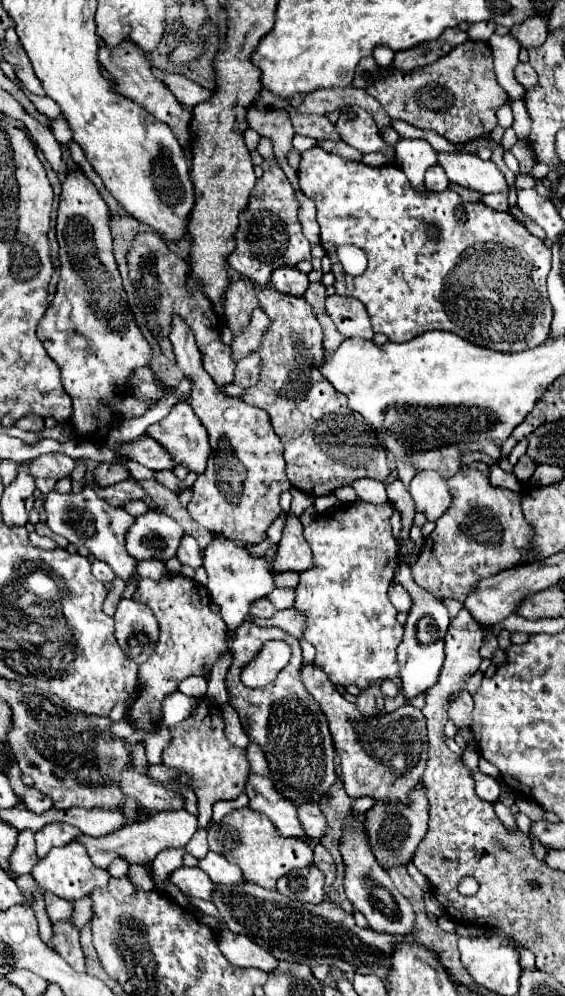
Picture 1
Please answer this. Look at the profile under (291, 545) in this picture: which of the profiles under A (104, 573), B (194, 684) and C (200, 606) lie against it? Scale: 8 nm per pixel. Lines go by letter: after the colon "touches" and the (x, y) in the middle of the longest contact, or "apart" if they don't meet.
A: apart
B: apart
C: apart

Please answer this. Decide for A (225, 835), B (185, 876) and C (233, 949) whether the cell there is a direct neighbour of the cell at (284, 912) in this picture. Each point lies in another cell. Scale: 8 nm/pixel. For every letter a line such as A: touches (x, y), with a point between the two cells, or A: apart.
A: touches (259, 885)
B: touches (211, 891)
C: touches (254, 941)

